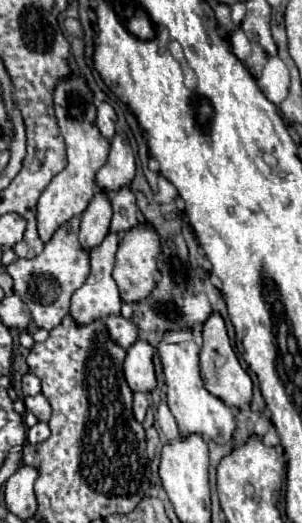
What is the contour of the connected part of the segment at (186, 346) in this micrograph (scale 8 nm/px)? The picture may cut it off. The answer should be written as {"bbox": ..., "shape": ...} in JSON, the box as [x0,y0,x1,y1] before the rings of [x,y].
{"bbox":[159,332,237,444],"shape":[[[169,332],[159,346],[159,356],[165,370],[167,384],[167,406],[179,424],[179,436],[187,438],[191,434],[213,440],[215,444],[227,444],[237,428],[235,412],[227,408],[219,398],[213,398],[199,376],[199,346],[191,332]]]}

